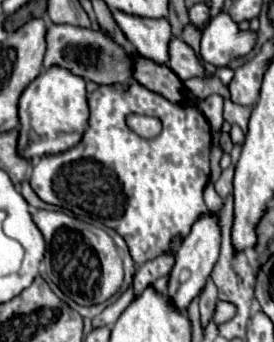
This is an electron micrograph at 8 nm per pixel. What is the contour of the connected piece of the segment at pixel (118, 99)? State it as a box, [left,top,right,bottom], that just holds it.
[30,82,212,266]

